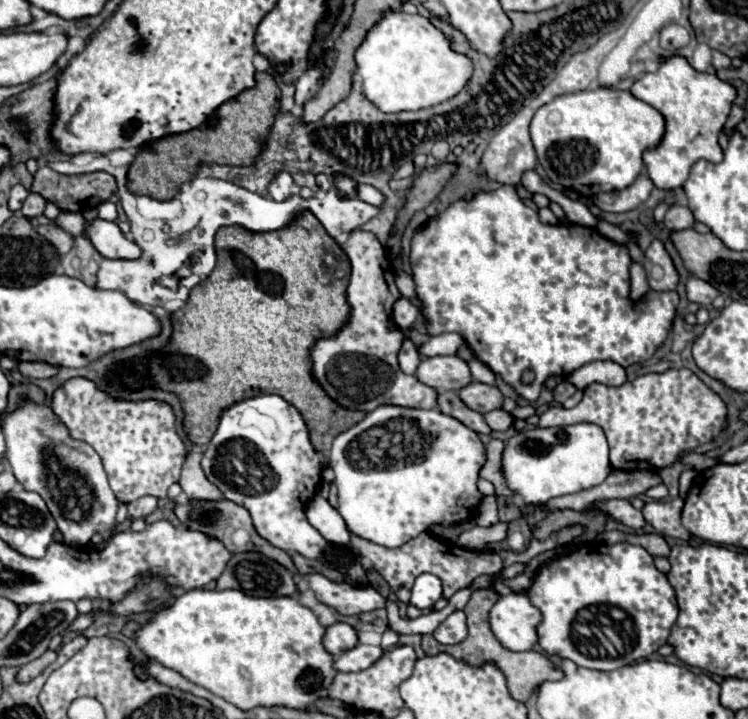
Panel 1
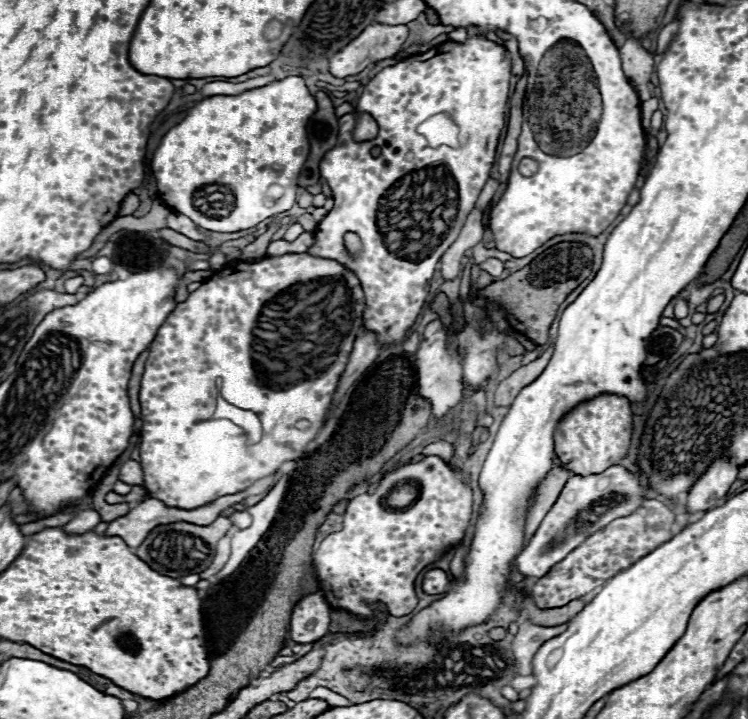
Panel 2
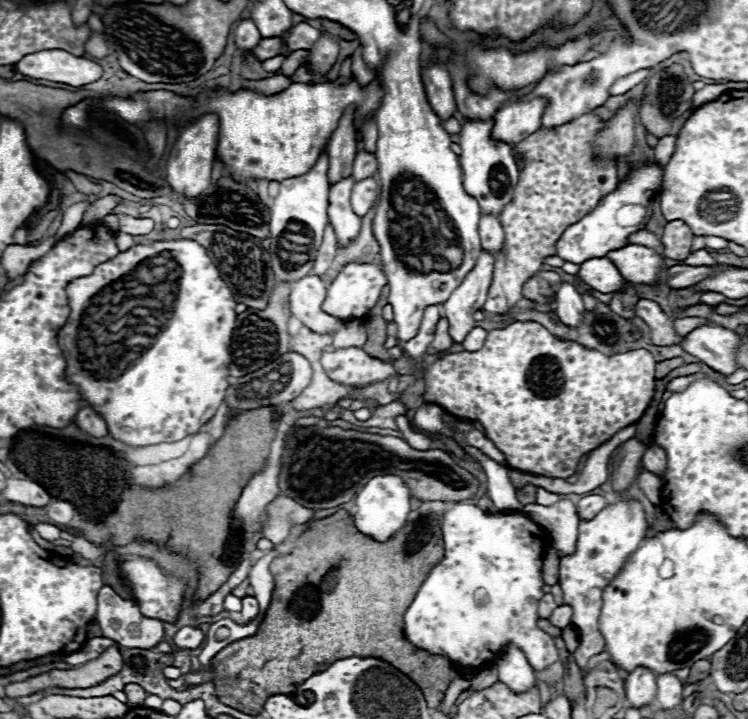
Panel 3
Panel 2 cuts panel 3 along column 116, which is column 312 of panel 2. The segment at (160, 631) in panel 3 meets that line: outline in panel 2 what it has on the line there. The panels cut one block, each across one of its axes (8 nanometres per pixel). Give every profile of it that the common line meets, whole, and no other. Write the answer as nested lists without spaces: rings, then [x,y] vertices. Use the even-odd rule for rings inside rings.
[[[322,592],[304,596],[292,612],[290,636],[296,644],[312,644],[328,634],[330,626],[330,606],[326,604]]]

